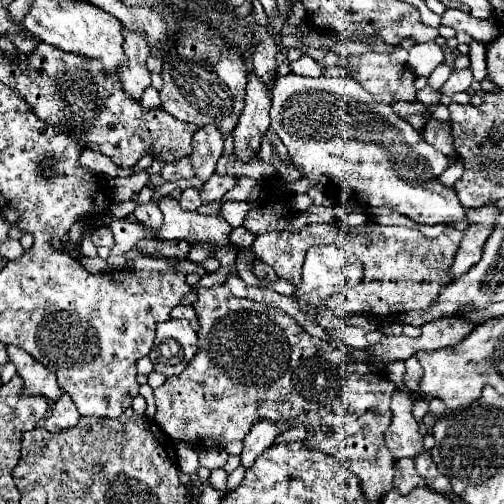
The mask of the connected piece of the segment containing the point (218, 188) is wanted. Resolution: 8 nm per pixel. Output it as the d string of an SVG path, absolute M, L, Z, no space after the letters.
M215 172L215 174L205 182L205 186L203 186L203 190L201 190L203 202L221 200L223 194L235 186L235 182L237 182L235 176L229 176L229 174L223 176L223 174L217 174L217 172Z

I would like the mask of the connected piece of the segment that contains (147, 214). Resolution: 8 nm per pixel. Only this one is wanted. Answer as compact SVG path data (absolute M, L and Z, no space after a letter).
M149 202L149 204L137 204L137 208L135 208L133 214L137 216L139 222L147 224L149 228L159 228L161 222L163 222L163 216L161 216L161 212L159 212L159 208L157 208L155 202Z

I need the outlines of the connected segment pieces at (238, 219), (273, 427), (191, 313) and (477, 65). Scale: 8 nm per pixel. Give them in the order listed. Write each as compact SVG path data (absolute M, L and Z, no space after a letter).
M223 202L221 214L231 226L241 226L243 218L249 212L249 202Z
M259 418L251 426L249 434L243 440L241 464L245 468L249 468L255 462L255 458L273 444L275 436L289 430L289 428L291 428L291 422L273 422L273 420L267 420L267 418Z
M177 306L175 310L171 310L171 318L185 318L195 332L199 330L199 320L197 320L197 314L191 306Z
M473 40L471 44L471 54L469 54L469 58L471 58L471 72L473 72L473 78L475 80L483 80L485 78L485 44L483 42L477 42L477 40Z

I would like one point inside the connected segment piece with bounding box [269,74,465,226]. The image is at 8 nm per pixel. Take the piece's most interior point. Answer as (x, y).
(362, 150)

